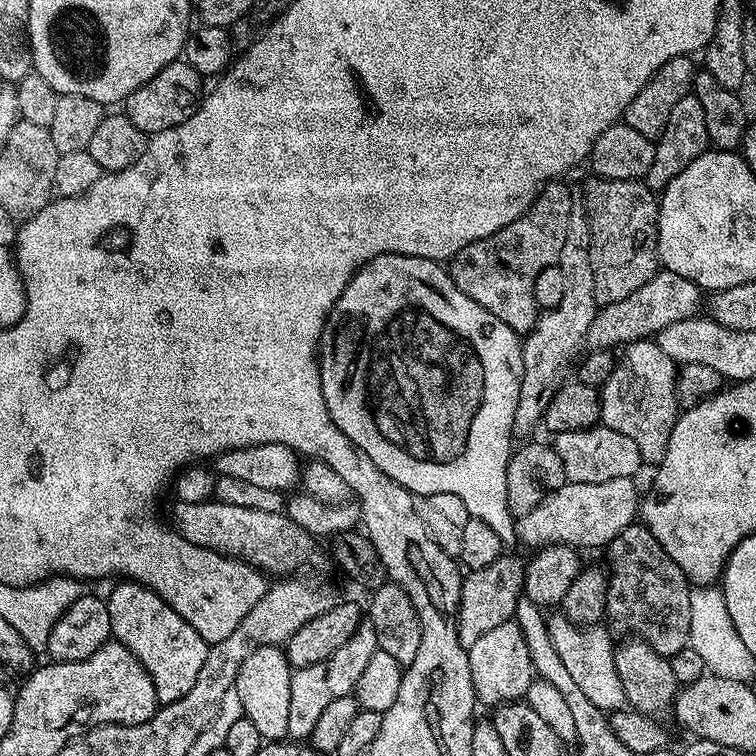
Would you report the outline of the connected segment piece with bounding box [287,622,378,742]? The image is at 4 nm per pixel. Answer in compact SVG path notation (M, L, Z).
M361 622L358 630L354 630L353 636L336 653L330 654L330 658L317 662L315 666L297 668L292 672L287 725L289 726L288 736L293 741L307 741L318 723L318 718L326 711L326 706L330 706L330 702L338 698L355 693L358 678L362 678L362 670L366 670L366 665L369 664L370 658L374 658L377 650L374 626Z

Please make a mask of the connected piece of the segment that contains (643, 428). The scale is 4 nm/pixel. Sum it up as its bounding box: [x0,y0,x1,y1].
[599,339,678,466]

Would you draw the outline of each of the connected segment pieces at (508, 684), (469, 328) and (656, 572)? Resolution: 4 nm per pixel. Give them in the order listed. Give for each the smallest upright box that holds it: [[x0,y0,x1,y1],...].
[[466,619,534,705],[318,254,522,546],[606,522,692,658]]

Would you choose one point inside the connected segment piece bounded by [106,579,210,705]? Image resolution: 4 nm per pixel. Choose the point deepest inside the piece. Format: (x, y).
(171, 651)

